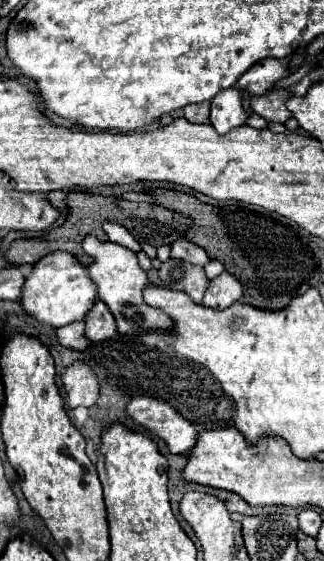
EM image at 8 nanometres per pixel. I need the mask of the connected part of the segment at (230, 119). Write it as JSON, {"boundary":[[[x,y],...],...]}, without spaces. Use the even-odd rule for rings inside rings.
{"boundary":[[[233,88],[223,90],[211,100],[211,124],[219,134],[227,134],[239,128],[247,120],[247,112],[241,106],[241,94]]]}

